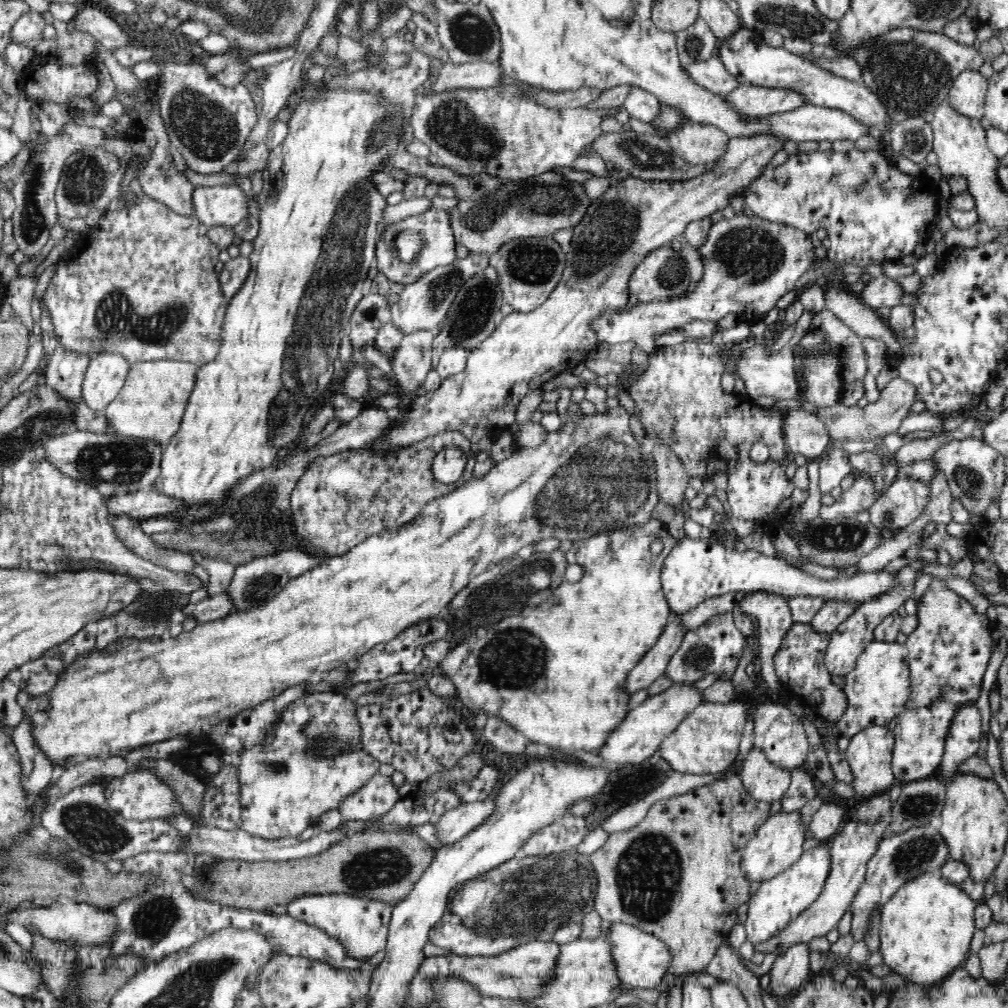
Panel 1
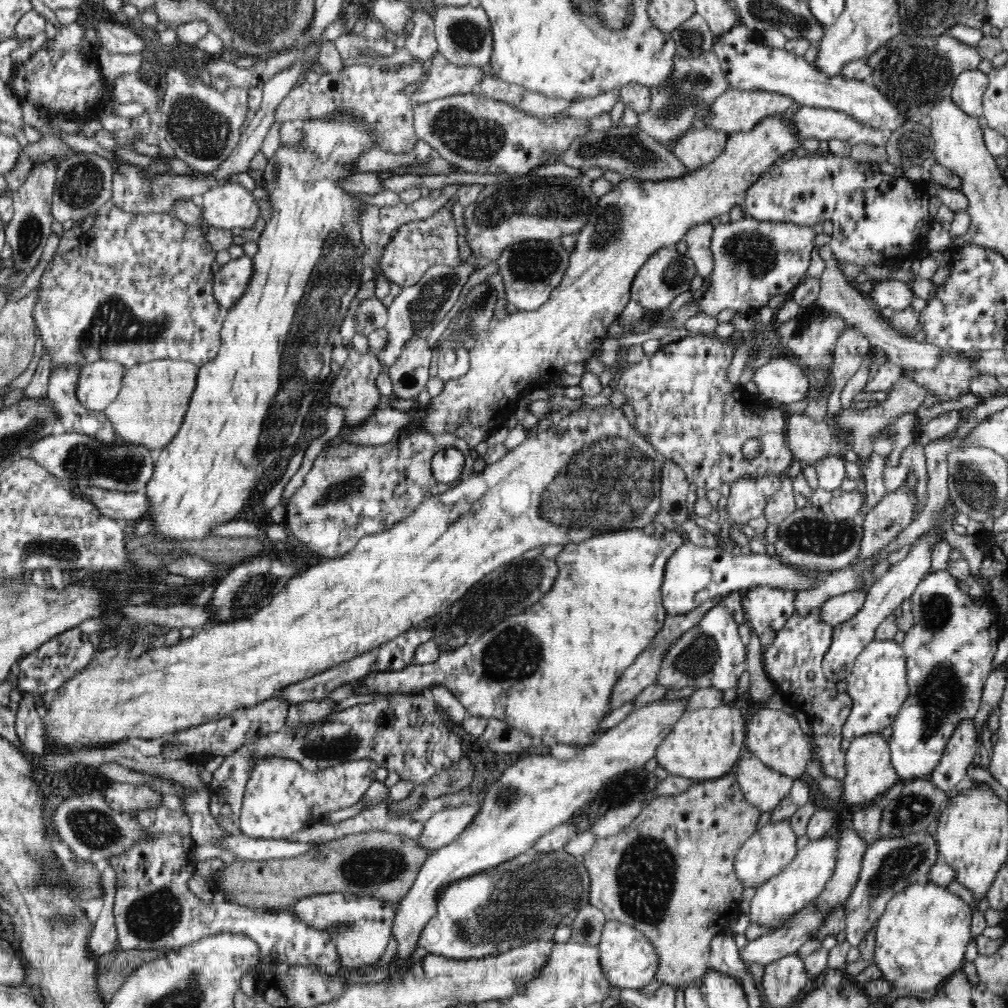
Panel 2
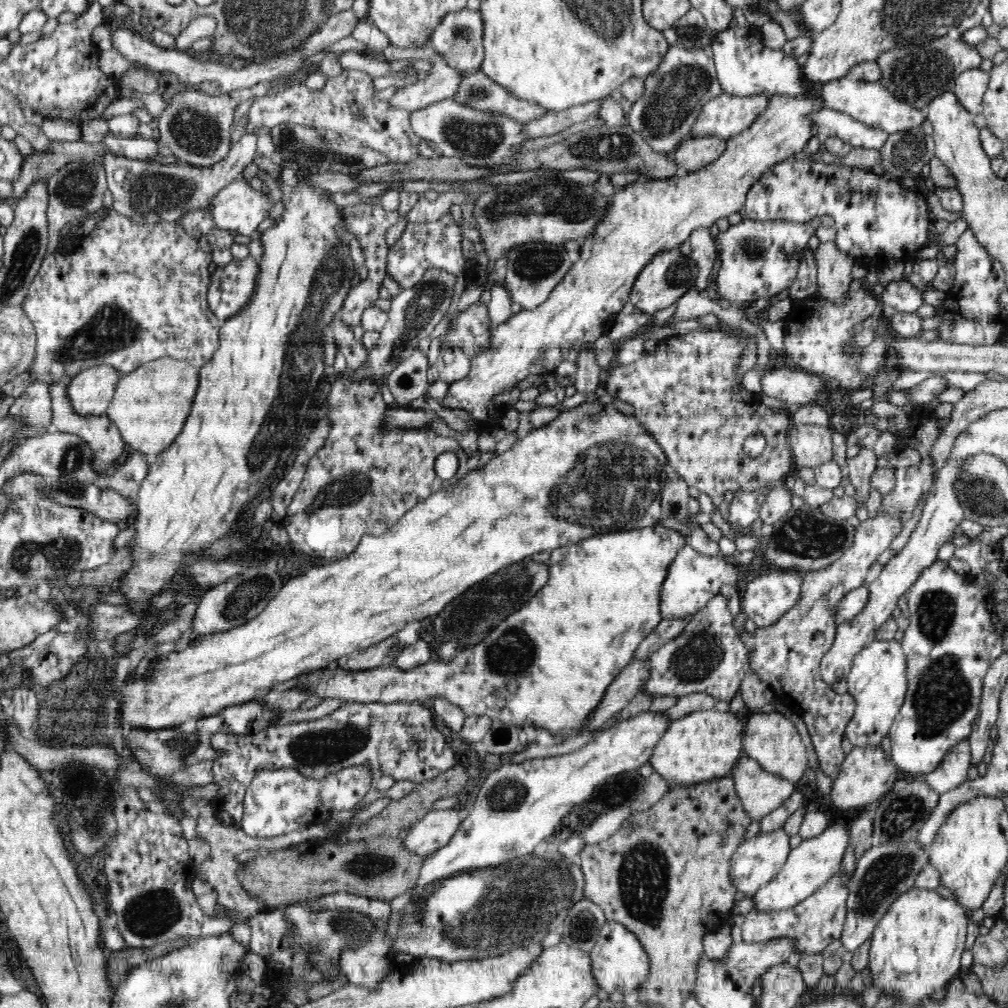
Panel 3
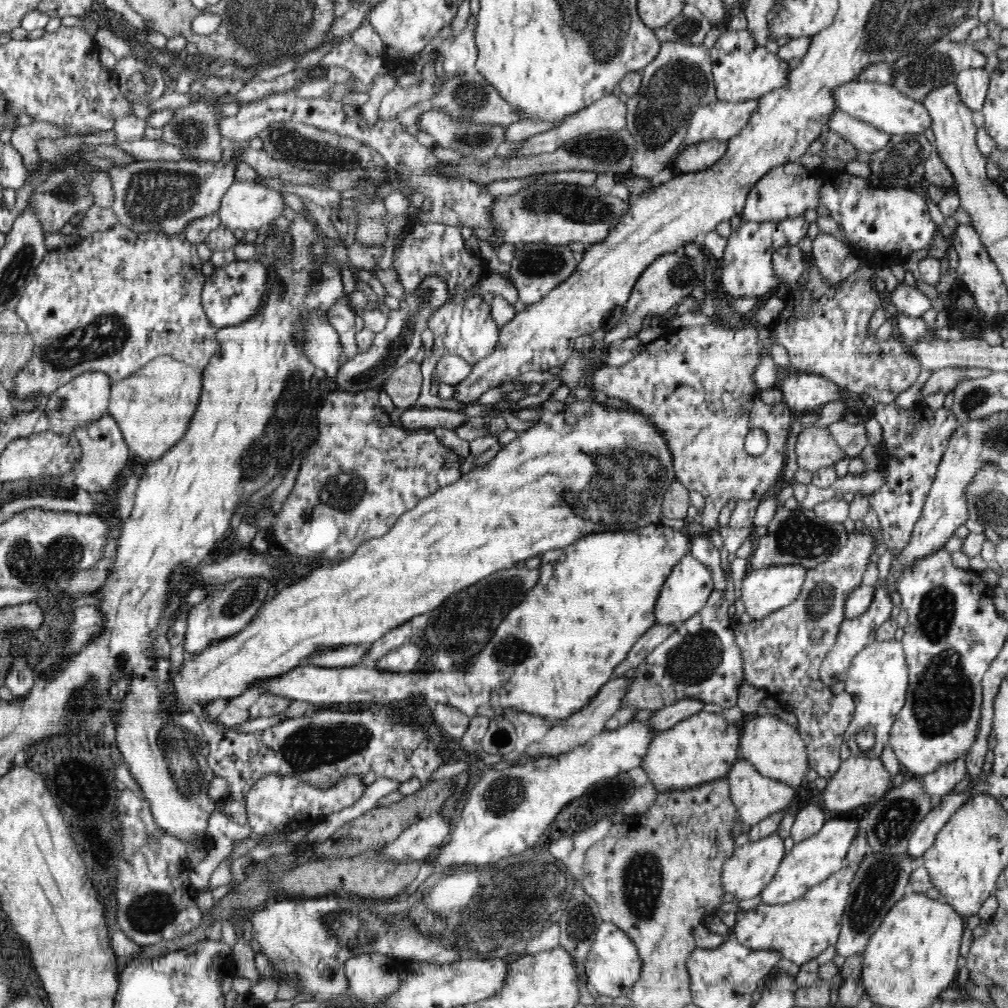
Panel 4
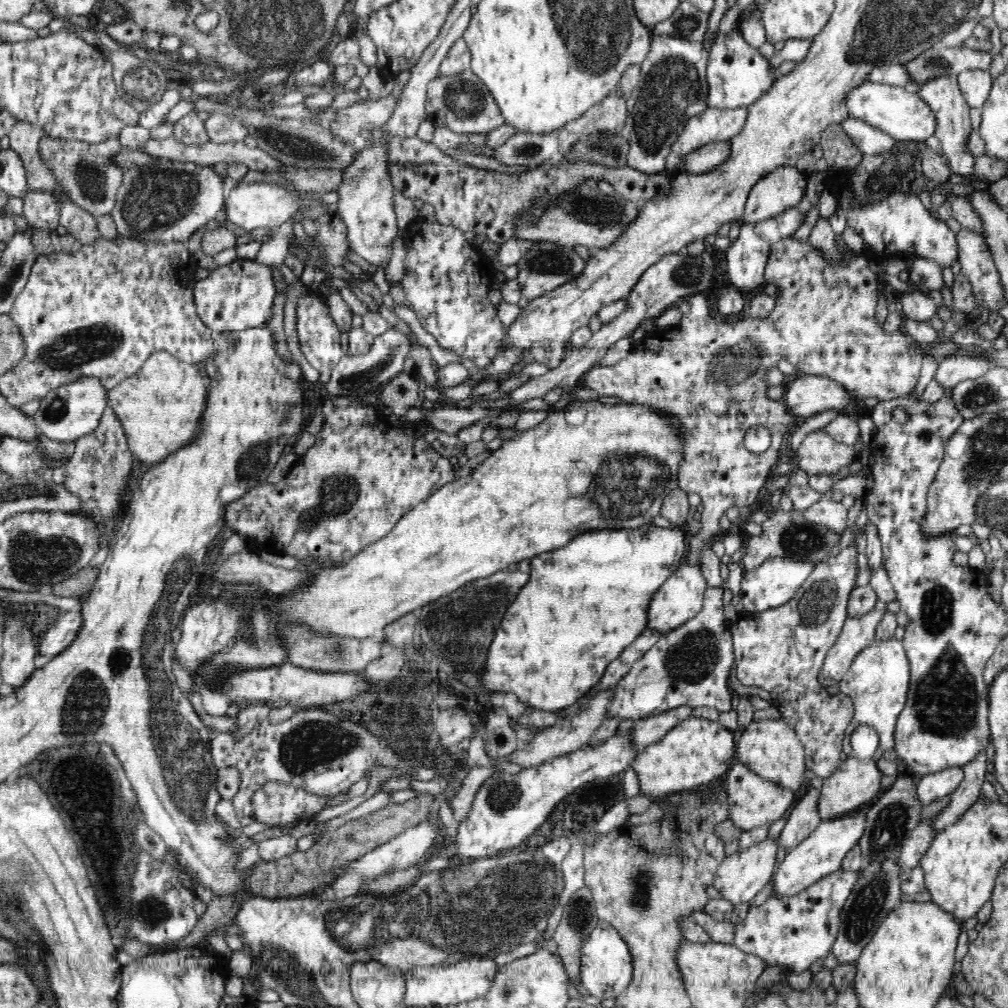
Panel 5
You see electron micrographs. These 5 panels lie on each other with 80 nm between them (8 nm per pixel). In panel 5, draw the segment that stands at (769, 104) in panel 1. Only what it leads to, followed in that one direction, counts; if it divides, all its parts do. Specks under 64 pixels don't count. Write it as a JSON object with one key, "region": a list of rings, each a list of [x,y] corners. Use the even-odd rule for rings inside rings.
{"region":[[[748,106],[709,108],[690,117],[665,160],[669,175],[676,173],[686,154],[712,142],[730,141],[744,126]]]}

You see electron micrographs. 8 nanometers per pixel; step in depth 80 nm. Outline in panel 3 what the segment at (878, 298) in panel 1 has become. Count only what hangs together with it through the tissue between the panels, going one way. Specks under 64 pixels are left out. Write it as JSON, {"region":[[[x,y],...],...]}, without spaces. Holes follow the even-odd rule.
{"region":[[[900,279],[897,282],[890,282],[885,286],[884,293],[879,297],[881,306],[890,306],[899,312],[916,313],[923,304],[923,294],[910,282]]]}

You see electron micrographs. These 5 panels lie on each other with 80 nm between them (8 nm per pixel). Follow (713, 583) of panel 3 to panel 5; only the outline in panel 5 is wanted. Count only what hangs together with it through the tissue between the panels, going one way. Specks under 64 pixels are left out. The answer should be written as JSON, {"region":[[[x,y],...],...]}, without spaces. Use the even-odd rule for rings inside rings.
{"region":[[[683,561],[678,566],[678,570],[670,578],[666,579],[664,584],[652,595],[648,607],[646,629],[667,633],[678,628],[687,620],[694,618],[702,608],[704,593],[707,588],[701,567]]]}

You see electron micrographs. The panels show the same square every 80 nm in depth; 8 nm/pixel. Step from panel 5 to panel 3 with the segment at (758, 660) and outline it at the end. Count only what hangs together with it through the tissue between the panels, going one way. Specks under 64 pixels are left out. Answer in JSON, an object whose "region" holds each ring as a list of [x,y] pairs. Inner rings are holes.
{"region":[[[880,508],[876,517],[868,518],[855,528],[852,546],[845,550],[843,557],[838,558],[836,562],[832,562],[827,567],[803,573],[799,599],[789,611],[784,612],[774,624],[758,627],[754,633],[744,631],[739,634],[745,647],[749,652],[753,652],[749,653],[749,670],[753,670],[762,682],[769,683],[772,692],[774,692],[775,700],[779,701],[789,712],[799,715],[800,719],[804,721],[816,750],[820,770],[831,780],[838,778],[842,770],[841,766],[845,755],[841,743],[845,738],[846,726],[855,712],[855,700],[832,691],[831,685],[822,680],[819,671],[821,660],[826,652],[832,648],[835,639],[839,622],[836,620],[834,612],[836,612],[838,602],[844,598],[844,594],[864,584],[868,569],[874,562],[877,562],[876,557],[889,548],[890,542],[902,530],[903,523],[898,517],[892,517]]]}

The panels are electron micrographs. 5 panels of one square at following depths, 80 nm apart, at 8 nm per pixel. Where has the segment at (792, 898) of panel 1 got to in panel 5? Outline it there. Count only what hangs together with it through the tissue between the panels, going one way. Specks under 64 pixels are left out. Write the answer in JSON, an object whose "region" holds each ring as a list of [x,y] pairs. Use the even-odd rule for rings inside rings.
{"region":[[[858,809],[844,817],[820,821],[820,824],[811,832],[798,847],[786,854],[782,864],[778,866],[771,879],[773,893],[770,897],[792,896],[801,890],[808,888],[811,884],[818,882],[821,878],[838,871],[846,857],[846,854],[859,844],[860,837],[866,828],[865,809]]]}

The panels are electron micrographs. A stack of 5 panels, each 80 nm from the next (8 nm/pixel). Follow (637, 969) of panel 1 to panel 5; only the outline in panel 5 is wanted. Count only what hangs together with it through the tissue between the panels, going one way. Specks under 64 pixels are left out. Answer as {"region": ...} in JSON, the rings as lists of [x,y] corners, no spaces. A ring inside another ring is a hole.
{"region":[[[599,920],[590,938],[581,944],[581,985],[596,999],[616,999],[630,986],[632,975],[633,964],[626,941],[610,923]]]}

